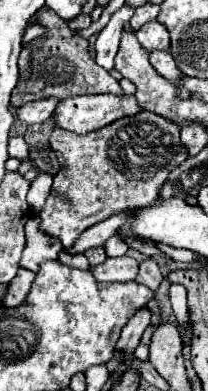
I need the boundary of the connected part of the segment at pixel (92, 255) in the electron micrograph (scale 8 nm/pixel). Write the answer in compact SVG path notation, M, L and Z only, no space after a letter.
M103 246L85 250L85 256L87 256L87 260L89 260L91 266L97 266L97 264L101 264L101 262L107 260L107 254L105 254L105 248L103 248Z

